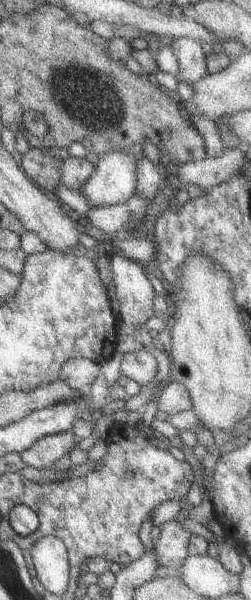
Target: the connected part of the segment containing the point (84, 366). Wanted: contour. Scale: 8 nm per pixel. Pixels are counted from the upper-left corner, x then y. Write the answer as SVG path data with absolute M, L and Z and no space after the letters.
M69 358L61 364L58 379L69 387L81 390L100 375L100 364L87 358Z

